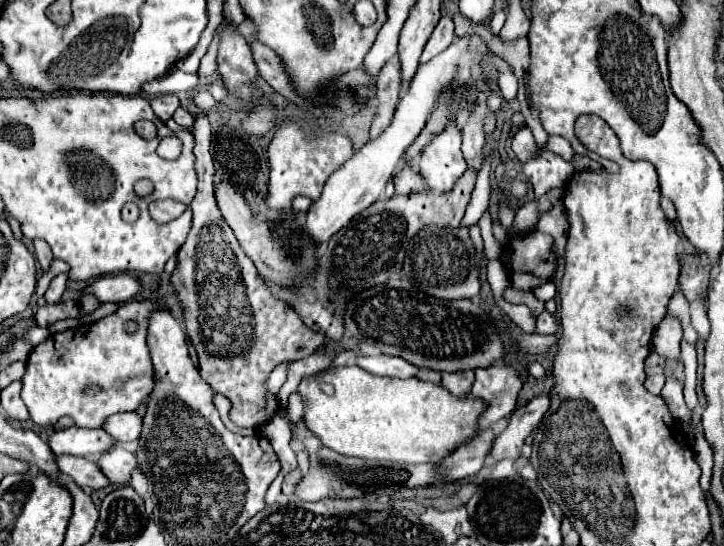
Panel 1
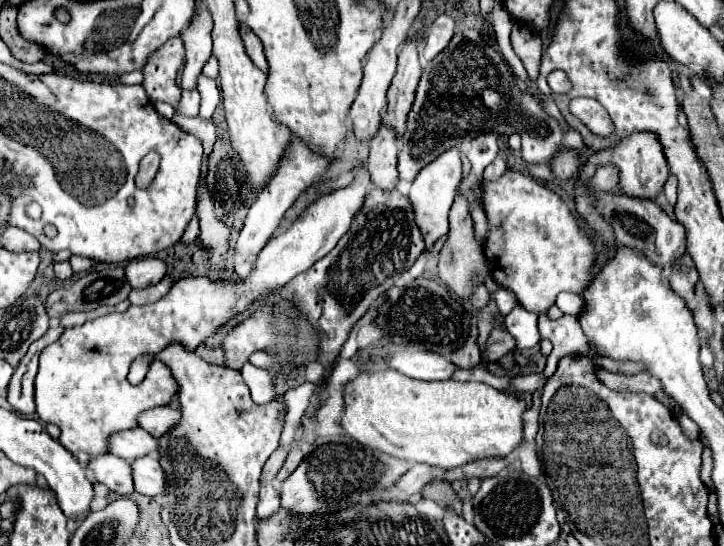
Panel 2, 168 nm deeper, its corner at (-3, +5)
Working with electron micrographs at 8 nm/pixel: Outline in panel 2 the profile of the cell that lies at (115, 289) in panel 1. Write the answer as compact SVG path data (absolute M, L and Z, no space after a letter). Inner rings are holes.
M154 256L132 260L126 266L126 278L134 288L148 288L158 284L166 274L166 262Z

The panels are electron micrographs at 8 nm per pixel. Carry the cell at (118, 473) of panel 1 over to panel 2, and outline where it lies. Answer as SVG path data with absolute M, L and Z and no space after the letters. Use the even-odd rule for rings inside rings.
M138 458L132 462L132 474L134 474L134 486L136 492L156 498L166 494L166 474L156 458Z

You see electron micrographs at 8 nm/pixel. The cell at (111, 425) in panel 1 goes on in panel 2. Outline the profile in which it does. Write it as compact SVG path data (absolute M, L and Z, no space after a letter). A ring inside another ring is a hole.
M162 406L162 408L156 408L156 410L146 410L144 414L140 414L140 426L156 438L168 434L178 424L180 424L180 410L170 408L170 406Z

